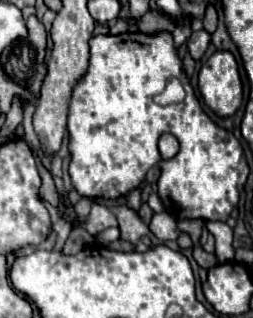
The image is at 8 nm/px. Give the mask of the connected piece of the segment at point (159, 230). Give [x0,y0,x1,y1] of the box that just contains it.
[149,212,178,242]

